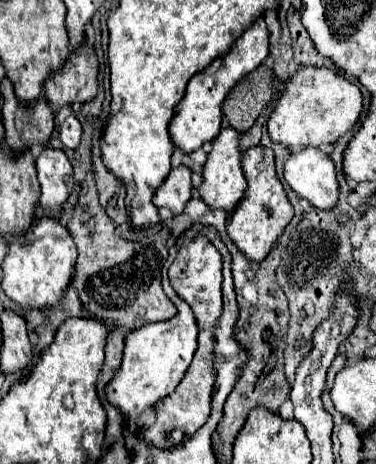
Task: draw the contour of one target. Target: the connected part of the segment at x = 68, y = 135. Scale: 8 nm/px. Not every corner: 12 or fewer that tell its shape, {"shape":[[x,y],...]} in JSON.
{"shape":[[69,115],[59,125],[59,139],[65,147],[77,149],[81,123]]}

